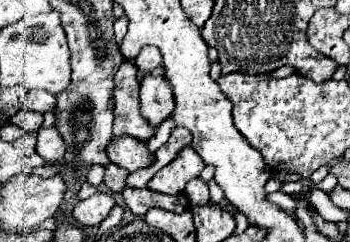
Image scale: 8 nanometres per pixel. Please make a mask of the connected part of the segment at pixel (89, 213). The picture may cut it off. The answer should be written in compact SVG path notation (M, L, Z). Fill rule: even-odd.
M96 192L94 196L90 196L88 200L80 200L72 212L72 216L76 218L76 222L80 222L82 226L96 226L100 224L108 212L114 206L114 198L112 194L106 192Z

